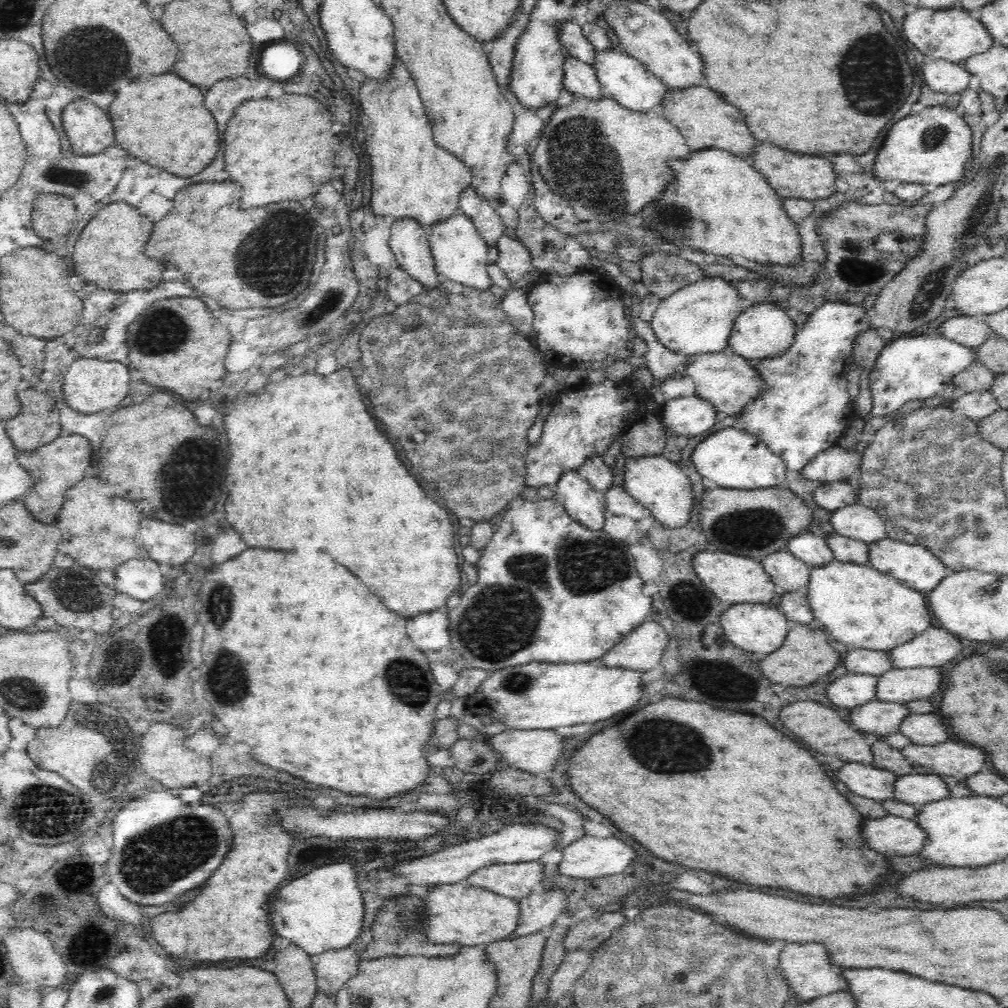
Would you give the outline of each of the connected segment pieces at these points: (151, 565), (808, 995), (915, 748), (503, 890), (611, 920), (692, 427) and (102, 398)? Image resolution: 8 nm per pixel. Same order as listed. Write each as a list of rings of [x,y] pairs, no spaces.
[[[128,560],[122,566],[114,569],[116,572],[115,590],[122,594],[140,598],[140,600],[150,600],[152,596],[160,594],[164,588],[165,576],[160,572],[159,563],[150,560]]]
[[[786,944],[786,948],[781,948],[779,954],[776,966],[780,968],[782,979],[784,983],[788,983],[790,995],[794,996],[796,1001],[804,1003],[845,990],[844,978],[840,976],[842,968],[832,965],[828,953],[824,948],[820,948],[820,944]]]
[[[952,740],[938,744],[914,744],[900,750],[914,765],[929,768],[938,775],[976,774],[986,768],[986,754],[960,746]]]
[[[536,861],[492,864],[477,869],[466,883],[510,899],[525,898],[543,881],[543,866]]]
[[[621,910],[579,920],[568,930],[565,949],[585,948],[593,952],[608,941],[617,929],[626,926],[627,922]]]
[[[695,395],[663,403],[662,424],[674,436],[698,436],[708,432],[722,417],[710,401]]]
[[[88,357],[75,360],[65,374],[63,396],[67,405],[78,413],[95,414],[118,406],[130,392],[130,371],[122,361],[106,362]]]

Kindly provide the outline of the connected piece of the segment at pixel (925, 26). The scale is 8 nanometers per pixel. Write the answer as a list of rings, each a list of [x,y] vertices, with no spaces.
[[[960,6],[909,9],[903,26],[906,39],[926,57],[959,64],[967,58],[987,52],[996,44],[980,16]]]

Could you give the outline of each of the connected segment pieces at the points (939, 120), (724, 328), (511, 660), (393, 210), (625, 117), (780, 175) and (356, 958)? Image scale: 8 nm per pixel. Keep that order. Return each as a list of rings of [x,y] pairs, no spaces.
[[[932,105],[922,108],[918,114],[910,114],[896,123],[888,132],[882,150],[878,150],[873,167],[873,173],[880,180],[899,180],[902,183],[935,184],[941,186],[948,182],[960,180],[964,174],[970,173],[972,167],[968,162],[972,160],[972,130],[967,120],[958,109],[948,108],[944,105]]]
[[[721,277],[704,278],[674,292],[657,306],[649,325],[657,339],[676,354],[703,355],[729,351],[735,322],[744,310],[738,306],[738,290]]]
[[[520,494],[514,496],[508,502],[508,506],[504,508],[495,517],[495,526],[493,536],[479,554],[479,562],[477,563],[477,578],[478,588],[480,593],[474,602],[466,602],[466,592],[462,593],[462,602],[460,606],[449,609],[449,618],[451,625],[449,633],[451,636],[451,646],[460,654],[464,654],[464,660],[477,669],[484,669],[487,671],[497,671],[508,667],[518,667],[534,660],[548,660],[548,662],[596,662],[601,656],[604,656],[612,647],[622,642],[622,639],[630,634],[636,627],[639,627],[646,616],[650,614],[652,608],[652,598],[642,594],[642,586],[644,581],[640,578],[639,572],[635,565],[635,558],[629,551],[629,545],[623,540],[612,538],[605,530],[590,531],[579,523],[576,523],[565,506],[553,499],[543,499],[537,502],[525,500]]]
[[[398,58],[395,60],[391,78],[386,83],[374,83],[365,78],[359,89],[359,104],[371,122],[365,130],[366,150],[370,156],[372,171],[371,209],[377,217],[390,216],[394,222],[414,219],[416,223],[420,223],[420,227],[429,230],[436,223],[460,214],[460,195],[465,188],[471,187],[472,173],[452,153],[436,145],[432,138],[433,128],[430,128],[430,122],[422,108],[420,92],[414,86],[414,80],[406,68]]]
[[[609,95],[603,99],[589,101],[588,99],[581,99],[575,97],[575,100],[568,107],[556,108],[553,115],[546,121],[546,125],[540,134],[541,139],[537,144],[535,151],[533,152],[532,162],[535,162],[546,179],[547,184],[560,198],[563,198],[571,207],[573,211],[582,221],[590,222],[590,220],[596,220],[602,224],[611,224],[612,222],[622,222],[626,220],[626,216],[634,216],[634,214],[640,214],[644,206],[648,206],[648,202],[656,203],[657,200],[663,195],[664,191],[671,186],[671,183],[675,180],[676,174],[674,169],[671,168],[671,164],[675,160],[686,160],[691,157],[692,151],[686,144],[684,135],[674,126],[668,119],[661,115],[661,112],[652,111],[649,113],[638,113],[630,111],[622,105],[618,104]]]
[[[760,142],[755,155],[749,161],[755,169],[763,173],[772,189],[782,198],[813,201],[836,194],[836,178],[840,178],[840,174],[835,170],[833,162],[825,156],[797,154]]]
[[[346,947],[327,950],[318,954],[318,958],[315,966],[317,990],[326,994],[337,994],[347,980],[356,976],[362,955]]]

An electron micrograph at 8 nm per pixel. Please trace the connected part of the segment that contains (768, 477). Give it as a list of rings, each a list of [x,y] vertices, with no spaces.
[[[735,426],[710,434],[706,440],[702,440],[692,454],[692,462],[704,478],[709,478],[718,484],[718,487],[731,489],[754,490],[776,487],[785,482],[788,472],[784,460],[772,453],[764,441]]]

